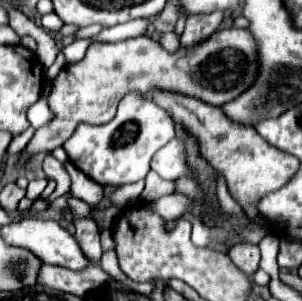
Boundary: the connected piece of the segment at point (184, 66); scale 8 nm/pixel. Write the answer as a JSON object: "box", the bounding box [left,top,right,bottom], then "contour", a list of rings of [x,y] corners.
{"box":[23,28,257,158],"contour":[[[239,28],[217,30],[217,34],[211,34],[207,42],[199,42],[199,46],[191,48],[179,48],[175,54],[167,54],[167,50],[163,50],[163,46],[149,36],[121,40],[115,44],[93,42],[83,60],[67,64],[57,74],[53,90],[47,98],[53,120],[35,132],[23,152],[23,158],[37,152],[45,154],[63,146],[79,122],[107,124],[115,116],[117,104],[125,94],[141,92],[151,96],[153,90],[171,90],[199,98],[213,106],[221,106],[223,102],[237,98],[253,84],[257,68],[255,42],[247,30]]]}

